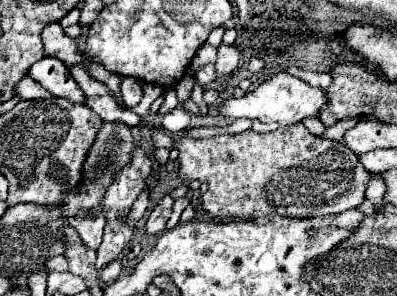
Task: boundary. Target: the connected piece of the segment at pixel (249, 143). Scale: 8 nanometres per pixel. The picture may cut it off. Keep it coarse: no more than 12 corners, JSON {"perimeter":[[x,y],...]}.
{"perimeter":[[86,97],[103,121],[179,148],[213,218],[339,214],[371,180],[355,152],[291,130],[177,144],[155,118]]}

